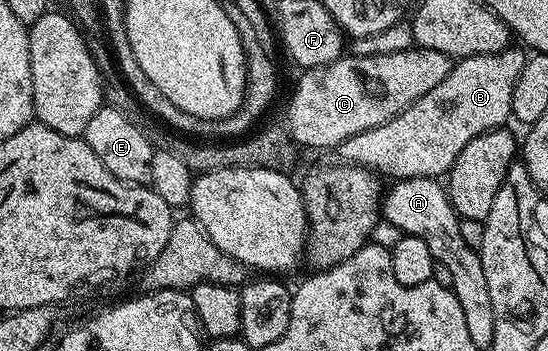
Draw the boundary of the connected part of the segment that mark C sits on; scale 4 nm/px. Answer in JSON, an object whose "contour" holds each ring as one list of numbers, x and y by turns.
{"contour":[[412,46,410,50,375,56,347,53,329,65,306,68,287,103,287,132,303,147,338,148,349,137,401,114,429,89,437,89,449,77,452,66,451,56]]}

